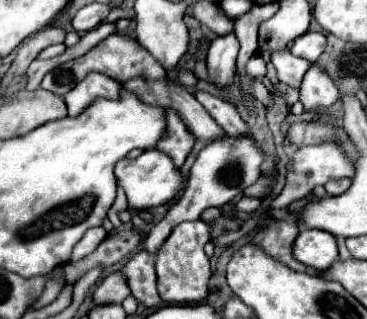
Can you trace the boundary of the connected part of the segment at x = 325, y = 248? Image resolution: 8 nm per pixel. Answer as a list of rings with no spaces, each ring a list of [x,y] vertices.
[[[304,229],[294,241],[294,257],[304,265],[324,271],[338,259],[336,239],[326,231]]]

